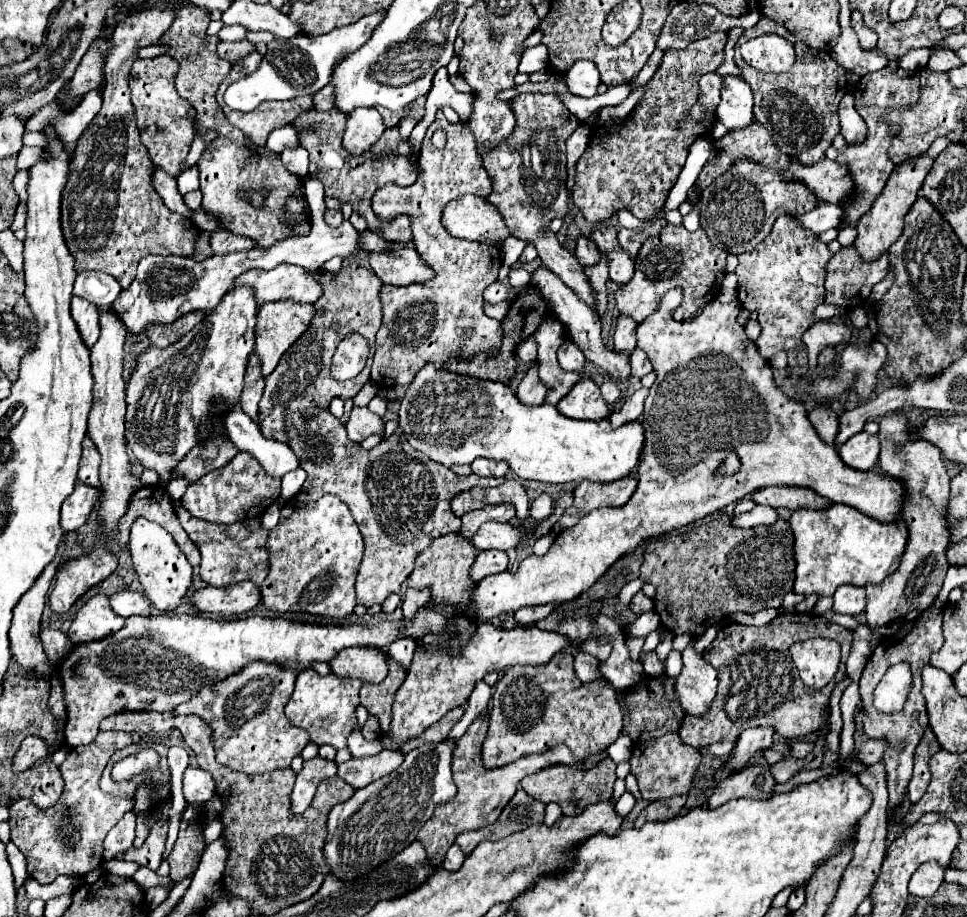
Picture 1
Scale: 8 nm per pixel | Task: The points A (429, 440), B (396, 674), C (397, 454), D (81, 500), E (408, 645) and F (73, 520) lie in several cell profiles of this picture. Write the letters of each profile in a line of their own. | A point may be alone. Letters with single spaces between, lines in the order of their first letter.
A
B
C
D F
E

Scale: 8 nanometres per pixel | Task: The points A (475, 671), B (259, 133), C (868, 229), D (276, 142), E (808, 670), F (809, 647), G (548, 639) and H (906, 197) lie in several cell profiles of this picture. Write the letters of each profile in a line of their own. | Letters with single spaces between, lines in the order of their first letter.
A G
B
C H
D
E F

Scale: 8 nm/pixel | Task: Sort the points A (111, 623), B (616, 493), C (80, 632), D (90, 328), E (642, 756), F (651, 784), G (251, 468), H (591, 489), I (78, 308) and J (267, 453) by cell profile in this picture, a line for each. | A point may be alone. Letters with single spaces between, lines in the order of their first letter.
A C
B H
D I
E F
G
J

